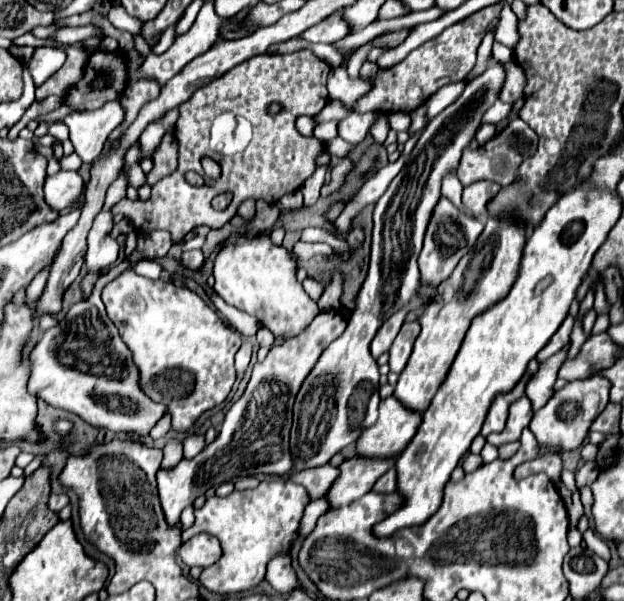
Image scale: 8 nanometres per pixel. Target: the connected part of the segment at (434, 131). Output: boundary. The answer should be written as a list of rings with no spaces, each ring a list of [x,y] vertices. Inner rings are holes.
[[[493,64],[483,72],[483,76],[469,82],[463,94],[429,122],[411,154],[405,158],[405,166],[377,200],[373,212],[375,226],[371,264],[357,296],[357,308],[353,310],[347,330],[341,338],[327,346],[295,398],[289,438],[293,470],[307,470],[327,464],[345,446],[357,442],[365,428],[377,422],[379,368],[369,354],[369,342],[381,328],[383,318],[395,314],[417,292],[417,256],[423,246],[429,214],[433,212],[437,198],[441,198],[441,178],[447,172],[455,172],[463,148],[469,146],[481,126],[481,116],[497,100],[497,90],[501,90],[503,78],[505,72],[501,64]]]

